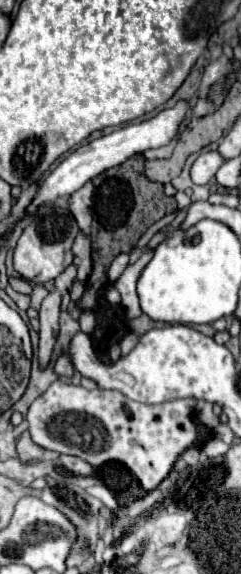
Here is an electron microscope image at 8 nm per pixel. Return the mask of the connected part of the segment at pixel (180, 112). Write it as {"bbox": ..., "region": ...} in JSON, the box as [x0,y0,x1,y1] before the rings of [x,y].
{"bbox":[27,100,191,212],"region":[[[179,100],[173,108],[161,110],[161,112],[155,114],[151,120],[145,120],[145,122],[139,122],[139,124],[123,126],[123,128],[113,130],[111,134],[107,134],[107,136],[103,136],[103,138],[97,138],[97,140],[93,140],[93,142],[89,142],[89,144],[77,148],[75,152],[71,152],[71,154],[45,178],[45,182],[43,182],[39,194],[37,194],[35,200],[29,204],[27,212],[37,210],[39,204],[43,204],[43,202],[55,200],[55,198],[59,198],[59,196],[69,196],[69,194],[73,194],[75,190],[79,190],[85,182],[89,182],[91,178],[95,178],[95,176],[101,174],[103,170],[113,168],[113,166],[117,166],[117,164],[123,164],[125,160],[129,160],[129,158],[135,156],[135,154],[141,154],[141,152],[145,152],[145,150],[149,150],[149,148],[161,148],[161,146],[169,144],[169,142],[177,136],[179,128],[183,126],[185,116],[187,116],[189,110],[191,110],[191,102],[189,102],[189,100]]]}

